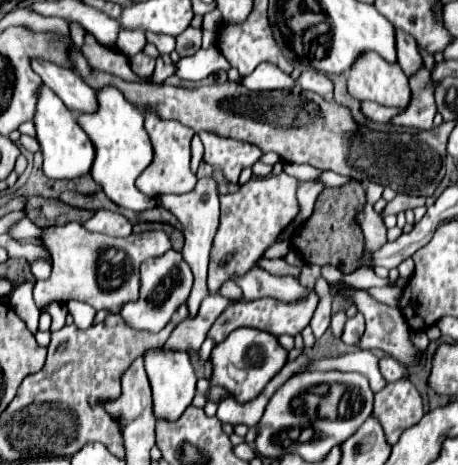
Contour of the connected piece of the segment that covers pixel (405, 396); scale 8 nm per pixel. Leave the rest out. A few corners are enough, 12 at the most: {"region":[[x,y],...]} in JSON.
{"region":[[409,379],[375,393],[373,413],[389,445],[423,417]]}

